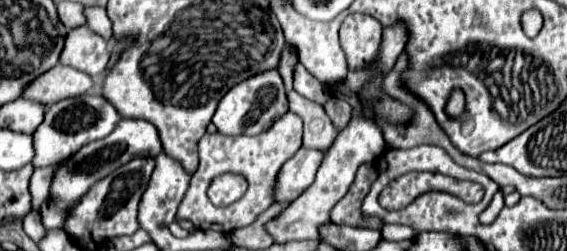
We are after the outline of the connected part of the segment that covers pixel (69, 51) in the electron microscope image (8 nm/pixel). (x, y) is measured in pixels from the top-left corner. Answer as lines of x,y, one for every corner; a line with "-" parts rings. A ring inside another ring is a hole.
87,26
69,30
67,42
63,48
61,64
83,70
89,76
97,76
105,70
111,56
111,44

